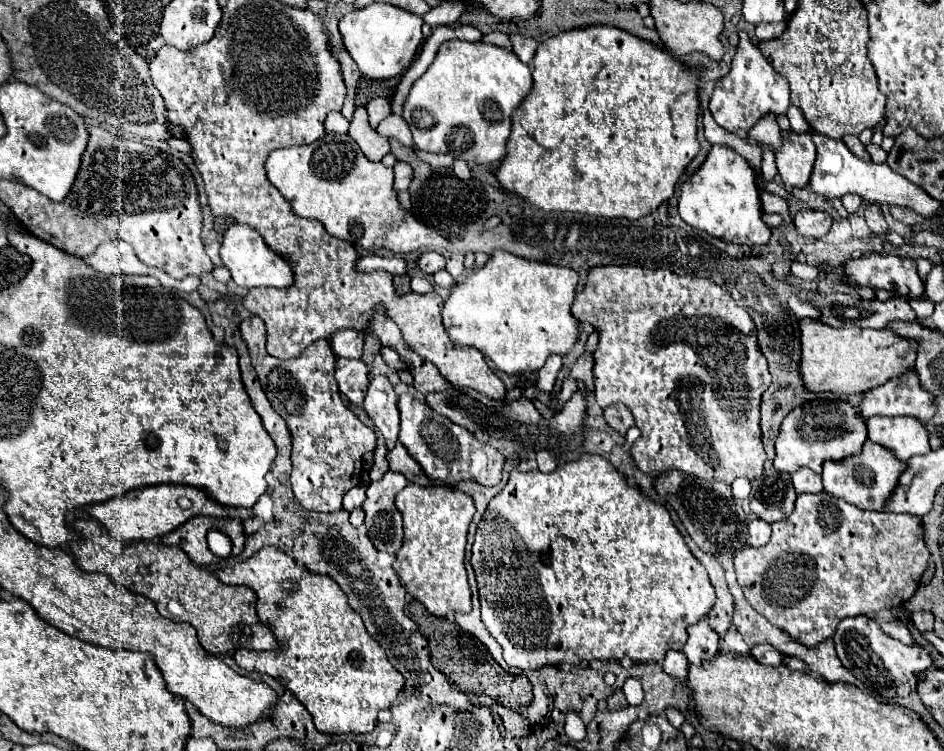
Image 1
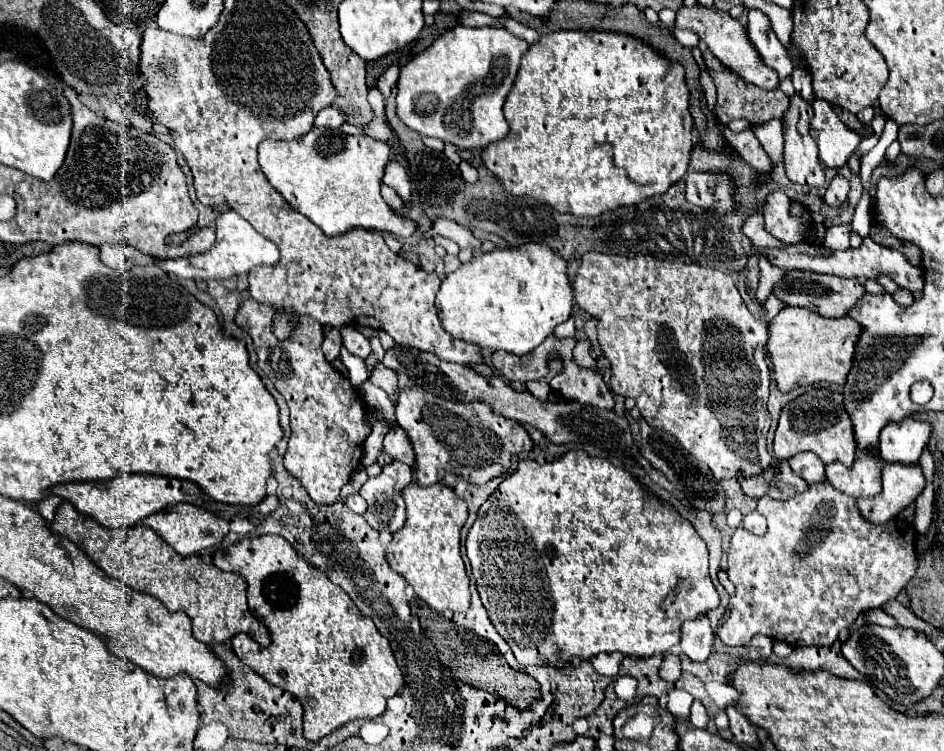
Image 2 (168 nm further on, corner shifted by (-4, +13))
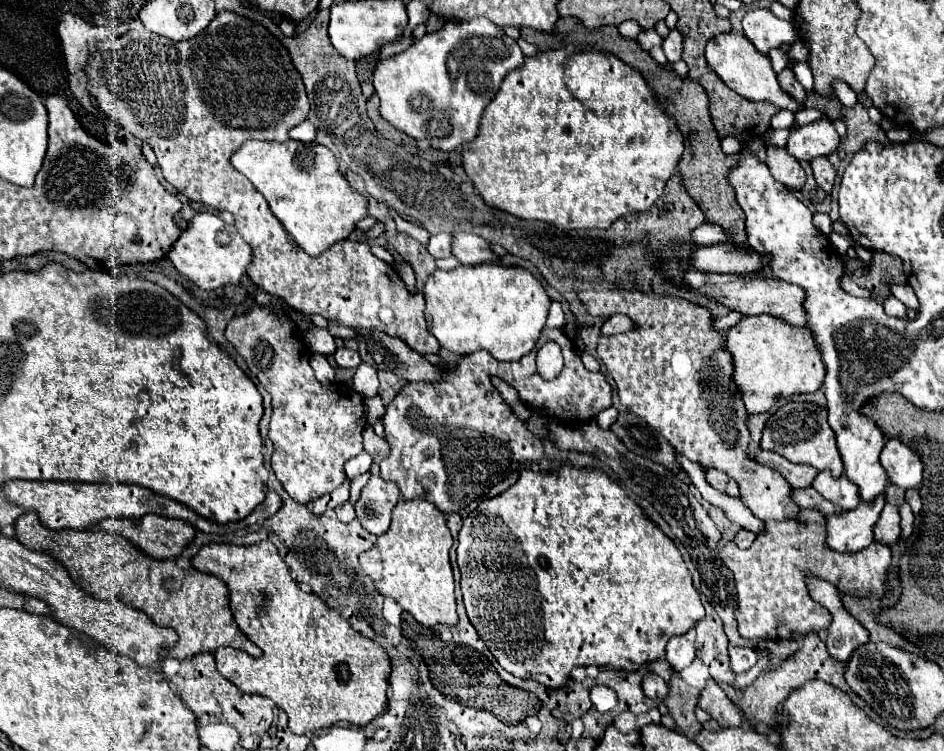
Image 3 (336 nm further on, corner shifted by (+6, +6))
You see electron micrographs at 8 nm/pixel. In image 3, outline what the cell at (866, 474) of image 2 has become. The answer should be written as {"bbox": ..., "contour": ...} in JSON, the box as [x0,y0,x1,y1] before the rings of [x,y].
{"bbox":[814,472,860,510],"contour":[[[820,472],[814,482],[814,490],[818,490],[826,500],[834,502],[836,506],[842,506],[844,510],[852,510],[860,504],[860,494],[856,494],[856,486],[848,482],[848,478],[832,478],[830,472]]]}

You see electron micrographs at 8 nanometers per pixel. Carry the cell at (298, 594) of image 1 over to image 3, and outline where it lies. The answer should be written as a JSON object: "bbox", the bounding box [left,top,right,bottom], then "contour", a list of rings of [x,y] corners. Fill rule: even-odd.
{"bbox":[192,540,390,734],"contour":[[[262,540],[254,546],[210,542],[192,558],[192,566],[228,584],[238,628],[264,652],[262,658],[252,658],[242,650],[218,648],[214,654],[218,672],[242,692],[272,698],[288,714],[294,734],[318,734],[336,722],[366,726],[384,712],[390,678],[386,650],[356,634],[322,598],[302,592],[272,542]],[[252,618],[260,620],[260,630],[250,628]]]}

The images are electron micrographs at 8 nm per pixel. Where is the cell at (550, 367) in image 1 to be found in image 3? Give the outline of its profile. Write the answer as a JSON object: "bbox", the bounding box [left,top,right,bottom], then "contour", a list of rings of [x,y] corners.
{"bbox":[546,302,564,328],"contour":[[[552,302],[550,306],[550,312],[548,312],[548,320],[546,320],[546,326],[552,326],[552,328],[562,328],[564,324],[564,314],[562,314],[562,306],[558,302]]]}

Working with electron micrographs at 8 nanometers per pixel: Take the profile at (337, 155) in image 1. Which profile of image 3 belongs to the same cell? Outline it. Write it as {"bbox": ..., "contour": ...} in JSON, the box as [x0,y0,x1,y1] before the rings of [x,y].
{"bbox":[232,140,368,256],"contour":[[[248,140],[234,156],[232,156],[232,166],[244,174],[254,188],[268,200],[268,206],[272,214],[282,222],[282,226],[288,230],[288,234],[298,242],[298,246],[310,254],[310,256],[320,256],[324,254],[330,246],[336,242],[346,240],[354,230],[356,224],[368,216],[368,198],[356,192],[346,176],[340,172],[340,166],[326,146],[318,142],[296,142],[288,140],[286,144],[280,142],[260,142],[260,140]]]}

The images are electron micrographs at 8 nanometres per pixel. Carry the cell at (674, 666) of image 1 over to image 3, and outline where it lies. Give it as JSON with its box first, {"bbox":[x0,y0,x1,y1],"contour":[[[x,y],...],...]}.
{"bbox":[642,672,668,700],"contour":[[[648,672],[648,674],[644,676],[644,680],[642,680],[642,690],[644,690],[644,694],[646,694],[648,698],[658,698],[658,700],[666,698],[666,694],[668,694],[666,682],[664,682],[658,674],[654,674],[654,672]]]}

